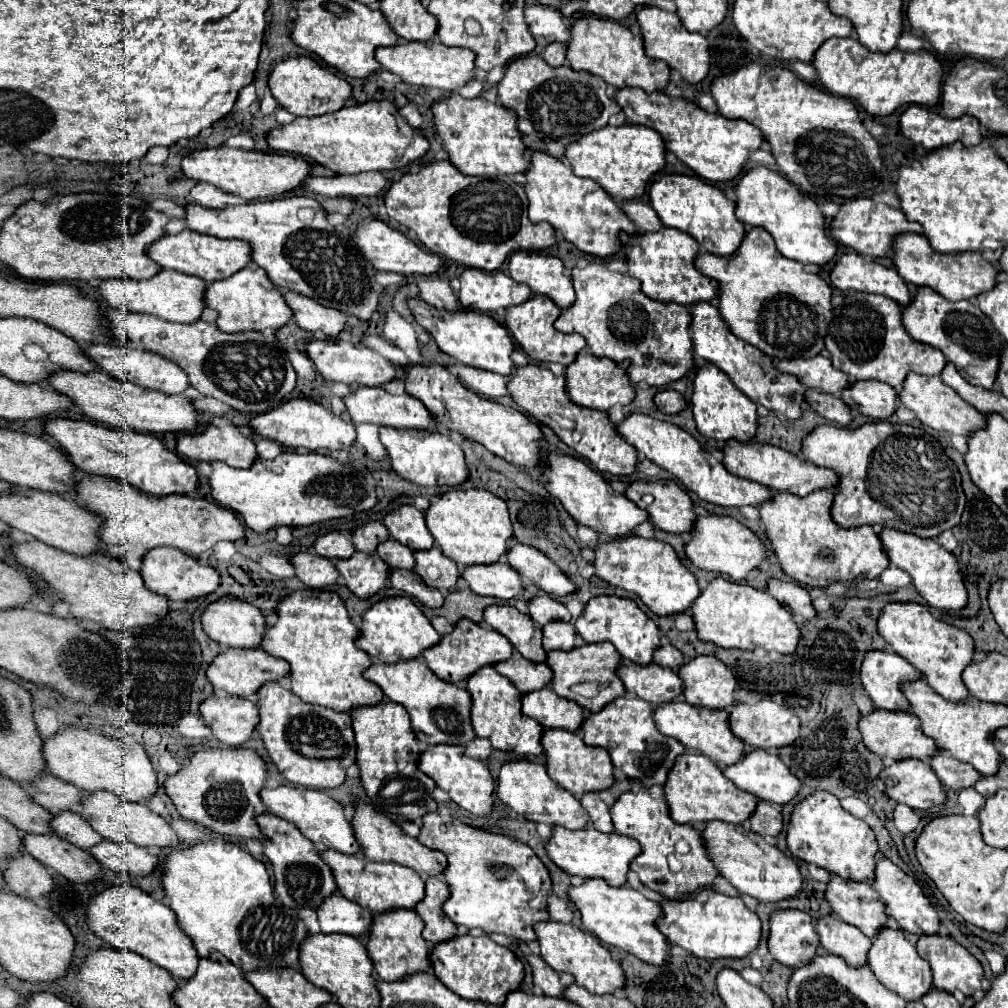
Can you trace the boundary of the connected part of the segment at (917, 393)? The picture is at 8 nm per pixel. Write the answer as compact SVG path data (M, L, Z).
M910 372L904 382L902 392L898 394L898 400L902 406L912 410L922 424L926 424L938 432L970 436L972 432L986 428L986 416L982 412L978 412L976 408L968 406L968 402L964 402L950 386L946 386L940 376L920 376L920 374Z

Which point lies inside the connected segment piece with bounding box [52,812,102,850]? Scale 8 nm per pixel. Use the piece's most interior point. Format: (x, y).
(71, 827)

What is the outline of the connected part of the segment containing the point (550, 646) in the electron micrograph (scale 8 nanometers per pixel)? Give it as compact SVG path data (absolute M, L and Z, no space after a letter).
M552 622L552 624L546 624L542 628L544 632L544 650L550 652L550 650L572 650L578 646L578 632L574 628L572 622L564 624L564 622Z

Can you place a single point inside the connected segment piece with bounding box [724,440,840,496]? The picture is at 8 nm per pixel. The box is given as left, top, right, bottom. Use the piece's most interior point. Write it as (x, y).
(769, 465)

